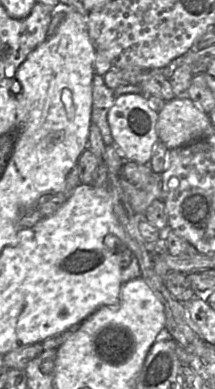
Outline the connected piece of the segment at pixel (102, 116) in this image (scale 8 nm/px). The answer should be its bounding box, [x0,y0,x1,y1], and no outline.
[91,75,117,146]

